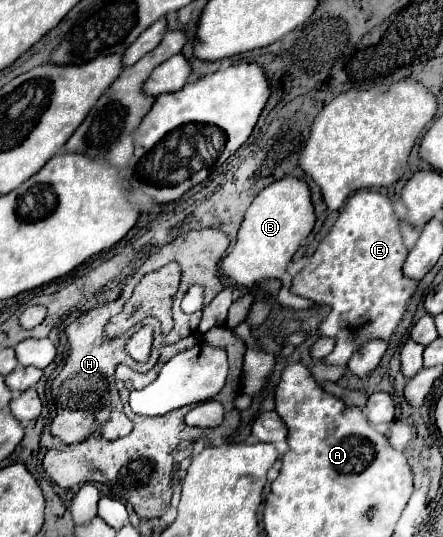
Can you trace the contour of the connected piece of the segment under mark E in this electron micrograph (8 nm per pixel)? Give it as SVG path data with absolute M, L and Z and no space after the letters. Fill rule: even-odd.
M373 190L355 192L343 206L331 232L319 242L309 264L293 276L291 292L313 302L325 302L331 306L329 316L319 326L323 336L333 336L335 350L313 366L317 380L337 382L343 376L341 366L347 366L353 350L371 338L389 340L391 332L403 318L405 304L413 296L417 282L401 274L401 266L407 258L399 232L399 218L395 216L387 196Z

